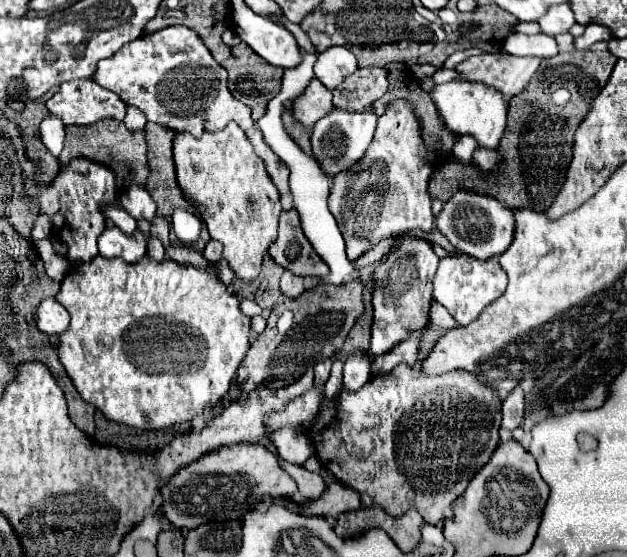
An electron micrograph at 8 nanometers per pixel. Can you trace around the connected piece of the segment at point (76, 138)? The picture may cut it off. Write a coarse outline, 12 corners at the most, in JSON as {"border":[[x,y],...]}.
{"border":[[119,120],[65,126],[61,160],[87,156],[119,192],[149,178],[143,130]]}

